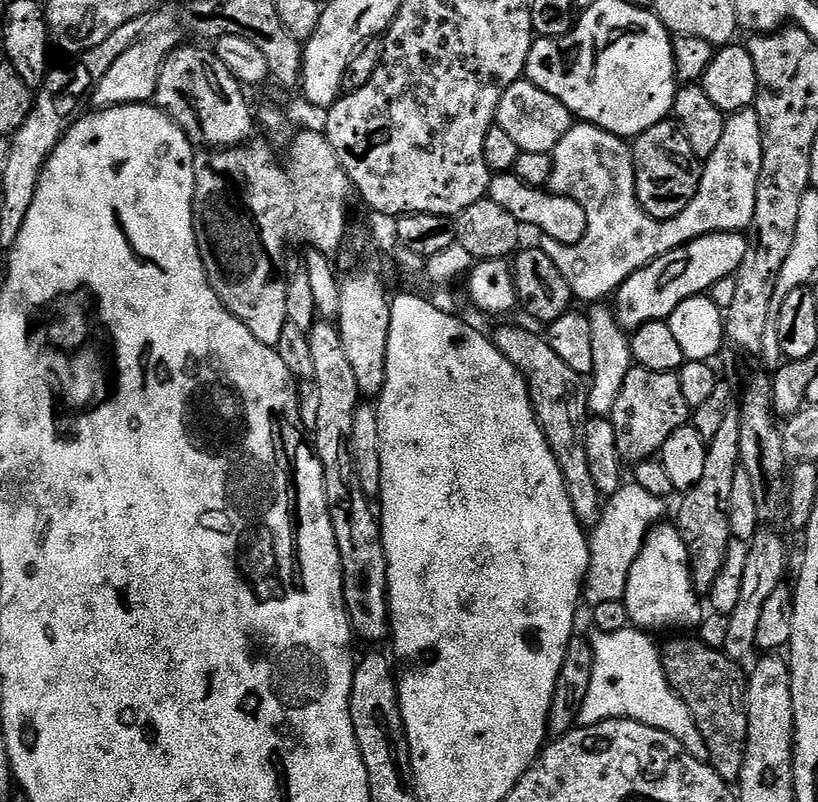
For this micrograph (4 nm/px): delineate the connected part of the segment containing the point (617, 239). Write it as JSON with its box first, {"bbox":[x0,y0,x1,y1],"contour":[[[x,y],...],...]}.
{"bbox":[538,107,763,301],"contour":[[[755,107],[731,113],[724,121],[722,142],[718,142],[714,154],[703,165],[700,189],[690,206],[674,218],[655,220],[644,213],[636,197],[636,175],[626,170],[625,141],[593,124],[573,123],[550,154],[552,172],[547,187],[582,206],[586,212],[585,236],[576,245],[562,245],[552,237],[541,235],[538,247],[562,270],[562,278],[570,282],[577,301],[603,301],[615,293],[627,276],[670,250],[711,232],[743,233],[751,229],[763,149]]]}

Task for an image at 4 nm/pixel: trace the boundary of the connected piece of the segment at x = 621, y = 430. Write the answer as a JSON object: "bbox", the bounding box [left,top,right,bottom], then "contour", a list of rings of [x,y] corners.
{"bbox":[610,367,690,466],"contour":[[[632,367],[630,374],[626,374],[626,382],[622,382],[622,390],[618,390],[618,402],[614,402],[610,419],[618,434],[618,454],[625,465],[635,466],[653,459],[666,438],[690,420],[690,409],[686,398],[682,398],[679,375]]]}

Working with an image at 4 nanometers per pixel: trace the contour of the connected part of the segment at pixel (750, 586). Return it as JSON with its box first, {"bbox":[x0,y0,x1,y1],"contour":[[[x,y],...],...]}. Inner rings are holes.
{"bbox":[723,530,788,662],"contour":[[[761,530],[751,540],[746,554],[746,570],[742,573],[742,594],[738,594],[738,606],[728,615],[730,627],[726,630],[726,646],[723,652],[731,660],[744,662],[751,652],[757,651],[758,621],[762,614],[762,605],[775,588],[781,587],[784,576],[784,567],[788,560],[784,557],[784,544],[772,532]]]}

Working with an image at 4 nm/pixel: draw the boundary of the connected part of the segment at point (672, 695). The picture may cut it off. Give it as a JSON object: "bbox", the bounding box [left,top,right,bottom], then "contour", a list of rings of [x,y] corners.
{"bbox":[578,626,707,761],"contour":[[[627,626],[614,633],[597,631],[591,637],[594,670],[590,678],[590,694],[582,702],[578,725],[589,728],[603,720],[636,720],[670,734],[694,758],[707,761],[706,742],[698,734],[688,707],[670,686],[660,661],[660,648],[647,631]]]}

